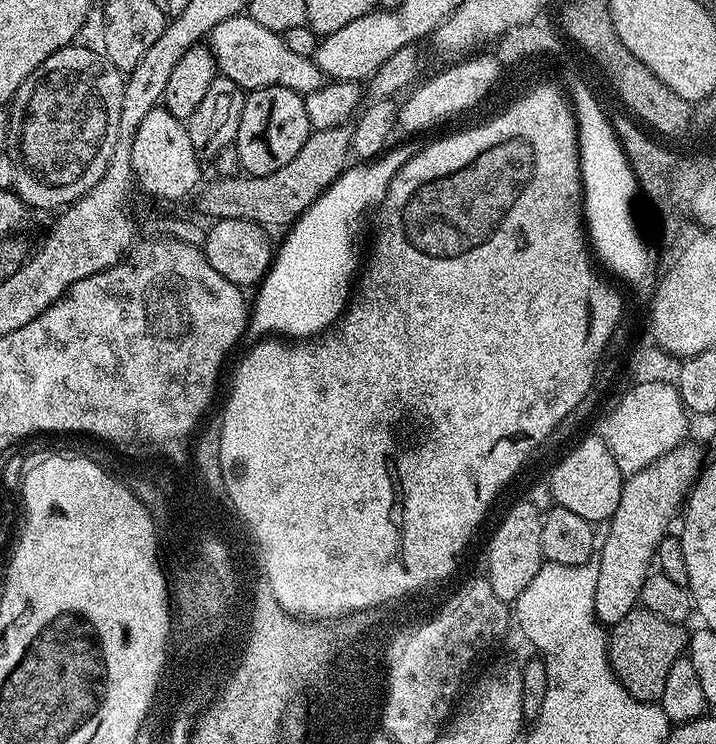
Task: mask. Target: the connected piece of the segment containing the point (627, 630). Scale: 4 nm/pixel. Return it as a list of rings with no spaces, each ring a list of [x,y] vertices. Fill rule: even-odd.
[[[644,607],[632,609],[622,622],[611,625],[608,637],[608,660],[612,663],[618,682],[628,693],[639,700],[659,701],[662,686],[666,686],[666,674],[670,666],[681,659],[686,652],[686,632],[681,625],[666,622],[658,614],[648,612]]]

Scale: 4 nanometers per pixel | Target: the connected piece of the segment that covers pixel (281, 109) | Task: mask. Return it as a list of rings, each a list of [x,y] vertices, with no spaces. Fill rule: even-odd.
[[[282,86],[249,91],[244,98],[242,122],[238,122],[234,145],[241,169],[250,176],[272,176],[274,170],[282,170],[286,162],[293,160],[313,131],[301,93]]]

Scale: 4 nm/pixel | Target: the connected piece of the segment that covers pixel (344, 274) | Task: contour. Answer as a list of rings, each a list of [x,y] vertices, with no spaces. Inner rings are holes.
[[[392,150],[385,151],[374,160],[353,163],[287,229],[288,237],[281,248],[279,245],[272,267],[259,285],[256,304],[254,300],[250,308],[250,332],[256,338],[268,338],[273,334],[280,338],[315,338],[339,321],[358,272],[356,235],[364,224],[364,215],[383,200],[397,167],[398,159]]]

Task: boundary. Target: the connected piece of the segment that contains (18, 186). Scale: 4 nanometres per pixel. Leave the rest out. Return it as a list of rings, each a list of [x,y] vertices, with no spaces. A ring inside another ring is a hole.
[[[69,46],[50,54],[50,58],[46,58],[46,62],[31,72],[26,82],[22,82],[10,101],[6,152],[16,167],[14,191],[32,210],[59,209],[65,201],[71,202],[86,195],[104,177],[110,154],[114,154],[114,142],[118,138],[118,114],[122,114],[125,77],[99,51],[96,53],[88,48],[76,47]]]

